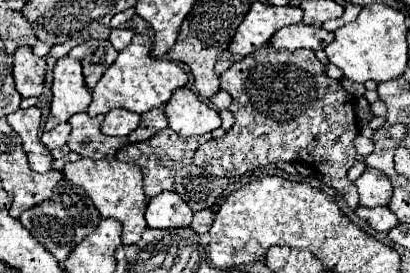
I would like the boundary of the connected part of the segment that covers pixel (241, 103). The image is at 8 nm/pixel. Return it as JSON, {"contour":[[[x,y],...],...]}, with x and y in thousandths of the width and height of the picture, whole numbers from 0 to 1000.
{"contour":[[[646,165],[641,179],[627,179],[622,194],[568,231],[539,275],[539,326],[568,355],[559,399],[573,429],[573,458],[563,465],[563,480],[549,487],[549,502],[529,516],[515,509],[480,546],[471,590],[485,619],[495,619],[505,641],[568,656],[627,612],[666,604],[676,590],[739,597],[759,612],[793,678],[822,692],[841,722],[851,766],[866,773],[876,758],[876,714],[866,670],[846,648],[851,612],[866,597],[871,575],[861,509],[876,487],[861,399],[861,355],[832,319],[822,289],[793,275],[788,231],[768,209],[768,187],[759,179],[671,187],[661,165]]]}

